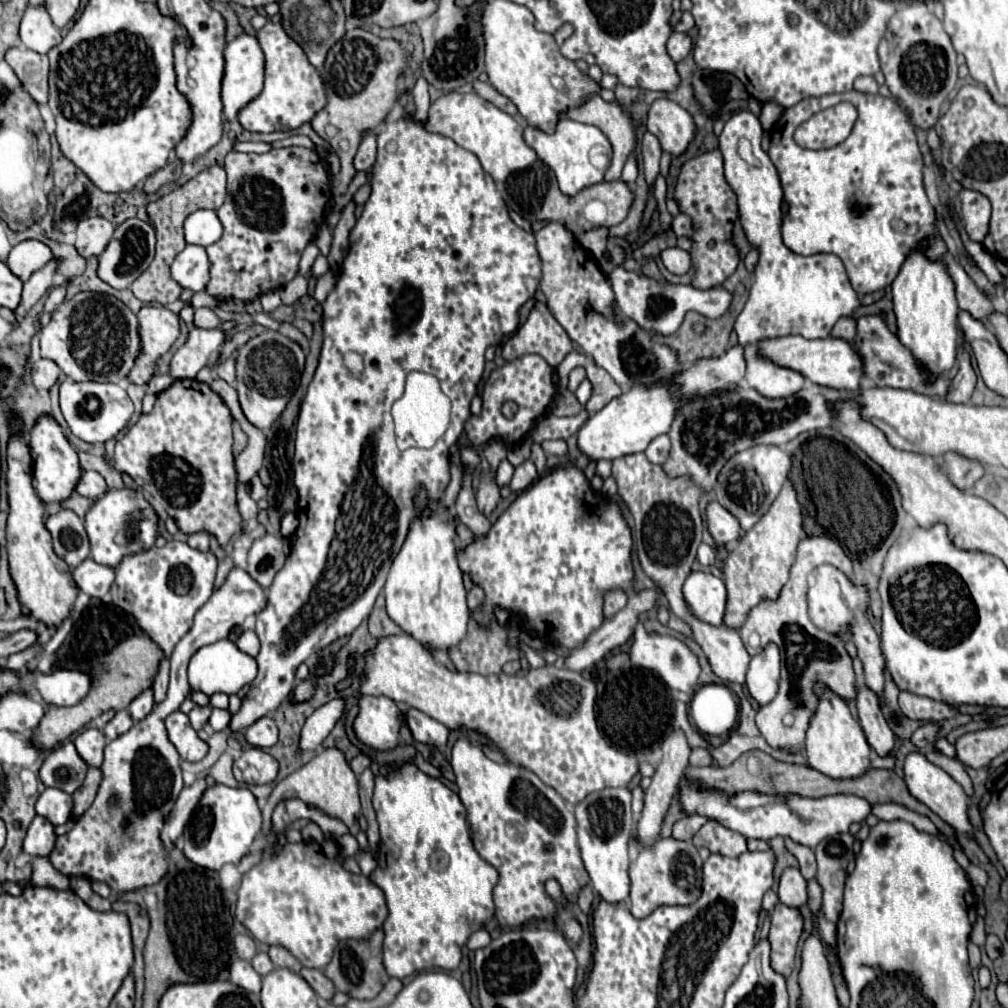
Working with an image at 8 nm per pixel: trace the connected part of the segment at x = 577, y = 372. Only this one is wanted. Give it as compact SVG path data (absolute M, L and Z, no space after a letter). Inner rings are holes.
M578 367L572 370L568 378L568 390L574 393L585 377L586 371L583 367Z

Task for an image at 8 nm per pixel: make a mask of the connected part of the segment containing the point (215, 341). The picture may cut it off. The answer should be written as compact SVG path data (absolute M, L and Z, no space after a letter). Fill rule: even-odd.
M185 307L179 314L189 326L187 342L173 354L169 362L169 374L173 378L195 378L197 372L209 364L211 356L221 348L225 334L223 330L203 330L193 323L194 309Z

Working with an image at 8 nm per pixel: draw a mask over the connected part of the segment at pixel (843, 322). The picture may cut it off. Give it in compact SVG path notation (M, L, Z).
M843 316L837 320L837 324L833 326L831 336L837 338L845 338L845 340L853 340L857 334L857 320L853 316Z

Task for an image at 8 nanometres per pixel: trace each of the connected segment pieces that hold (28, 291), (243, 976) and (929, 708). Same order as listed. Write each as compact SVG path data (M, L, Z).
M53 258L53 260L49 260L43 268L39 268L39 270L25 282L25 286L23 286L23 296L21 296L21 304L19 304L19 308L15 310L17 318L23 318L23 316L31 310L31 306L53 286L53 276L55 276L55 272L57 272L57 266L59 266L59 260Z
M235 960L231 964L231 982L253 994L259 994L261 990L261 976L253 970L251 962L245 960Z
M909 692L899 694L899 706L903 714L909 716L911 720L923 720L923 722L939 722L955 714L955 710L943 702L933 702L931 698L923 698Z

